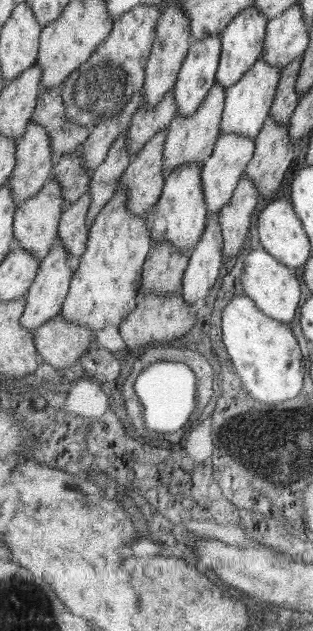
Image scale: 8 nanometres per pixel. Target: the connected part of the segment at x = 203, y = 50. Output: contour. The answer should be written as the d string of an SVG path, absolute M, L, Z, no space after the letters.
M220 34L194 41L190 47L189 56L178 73L178 83L174 86L177 115L189 117L205 102L216 83L221 44Z

